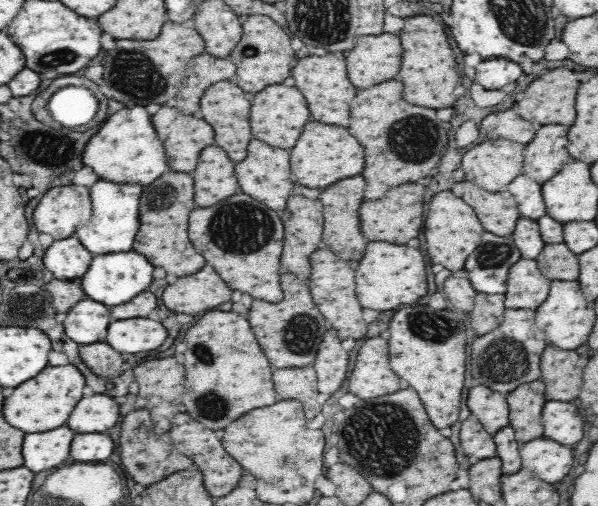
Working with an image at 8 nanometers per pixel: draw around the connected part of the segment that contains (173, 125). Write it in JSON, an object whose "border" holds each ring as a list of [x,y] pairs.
{"border":[[[160,107],[156,115],[152,115],[152,123],[156,127],[158,137],[166,147],[166,159],[172,171],[194,171],[198,155],[204,147],[214,145],[214,131],[204,119],[196,119],[192,115],[182,115],[176,107]]]}

